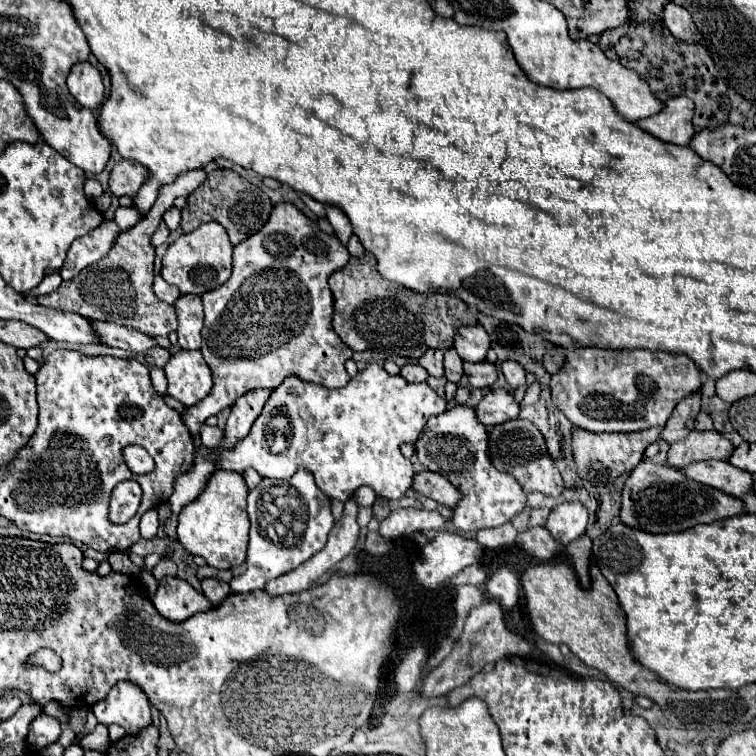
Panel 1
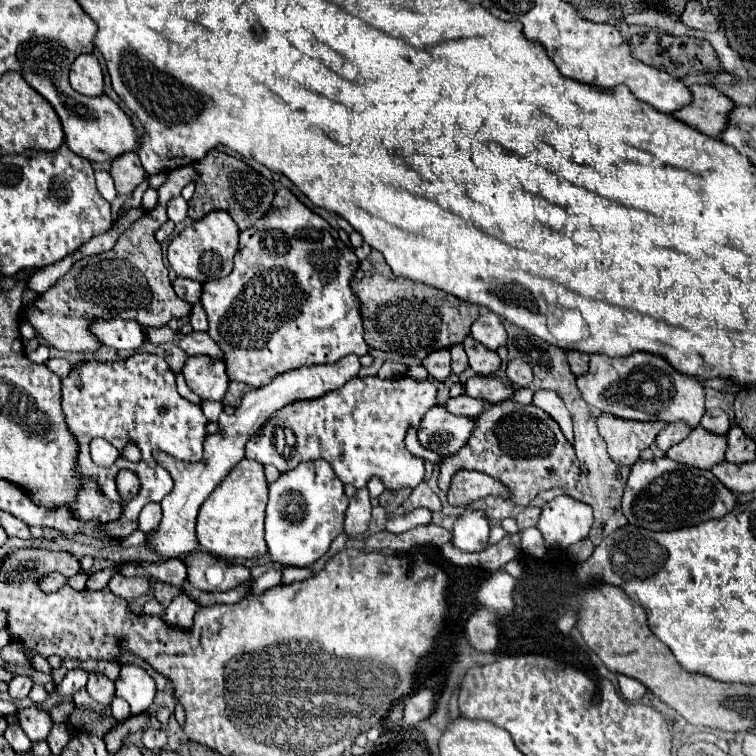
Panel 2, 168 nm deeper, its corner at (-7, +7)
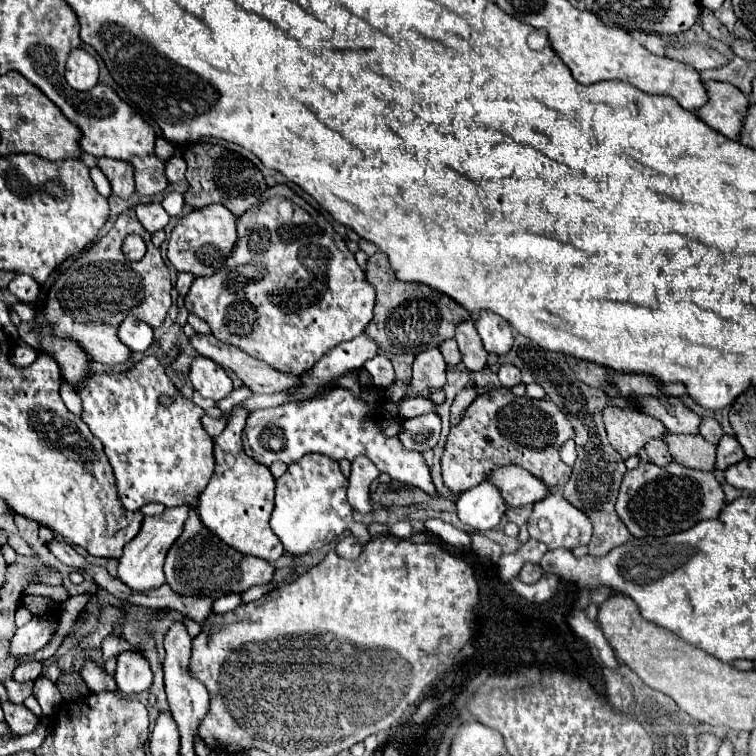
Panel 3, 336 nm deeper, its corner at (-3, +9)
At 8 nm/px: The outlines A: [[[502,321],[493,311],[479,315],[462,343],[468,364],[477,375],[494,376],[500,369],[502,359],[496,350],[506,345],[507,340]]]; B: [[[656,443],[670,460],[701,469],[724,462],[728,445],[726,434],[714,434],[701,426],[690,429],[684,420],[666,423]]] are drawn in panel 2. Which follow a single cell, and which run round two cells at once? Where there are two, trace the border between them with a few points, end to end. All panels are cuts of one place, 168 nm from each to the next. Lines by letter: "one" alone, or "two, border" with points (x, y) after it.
A: two, border (469, 335), (482, 343), (495, 351)
B: two, border (691, 429), (683, 439), (679, 440), (665, 452)

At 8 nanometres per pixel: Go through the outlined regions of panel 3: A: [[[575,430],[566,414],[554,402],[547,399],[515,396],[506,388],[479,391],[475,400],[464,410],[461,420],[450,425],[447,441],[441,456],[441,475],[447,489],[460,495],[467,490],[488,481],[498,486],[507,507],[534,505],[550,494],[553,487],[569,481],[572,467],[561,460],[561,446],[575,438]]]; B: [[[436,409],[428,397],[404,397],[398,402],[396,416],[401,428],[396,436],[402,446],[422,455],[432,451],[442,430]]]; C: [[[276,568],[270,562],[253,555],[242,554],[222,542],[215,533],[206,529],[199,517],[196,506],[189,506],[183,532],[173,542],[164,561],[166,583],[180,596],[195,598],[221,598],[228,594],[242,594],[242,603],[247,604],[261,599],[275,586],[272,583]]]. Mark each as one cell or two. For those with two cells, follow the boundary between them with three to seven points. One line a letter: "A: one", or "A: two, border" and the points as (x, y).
A: two, border (487, 479), (487, 475), (495, 467), (514, 464), (527, 469), (551, 489)
B: two, border (435, 411), (430, 410), (414, 417), (399, 420)
C: two, border (271, 583), (257, 584), (241, 593)

